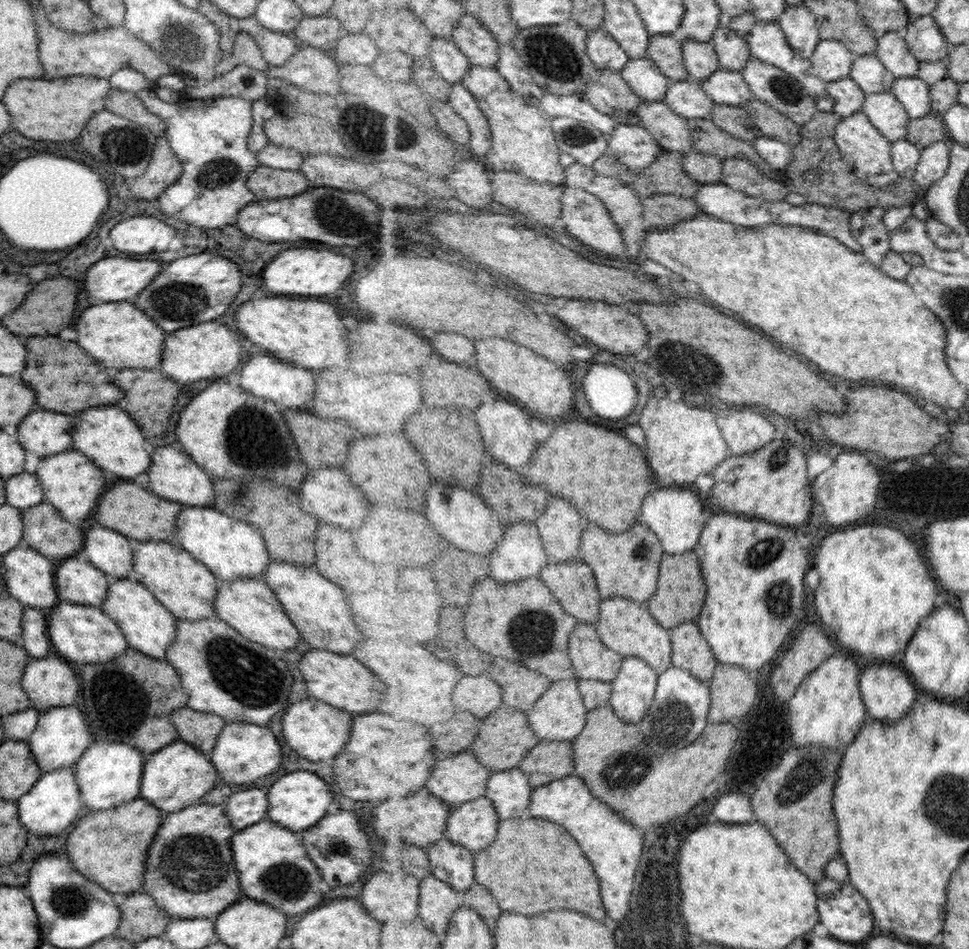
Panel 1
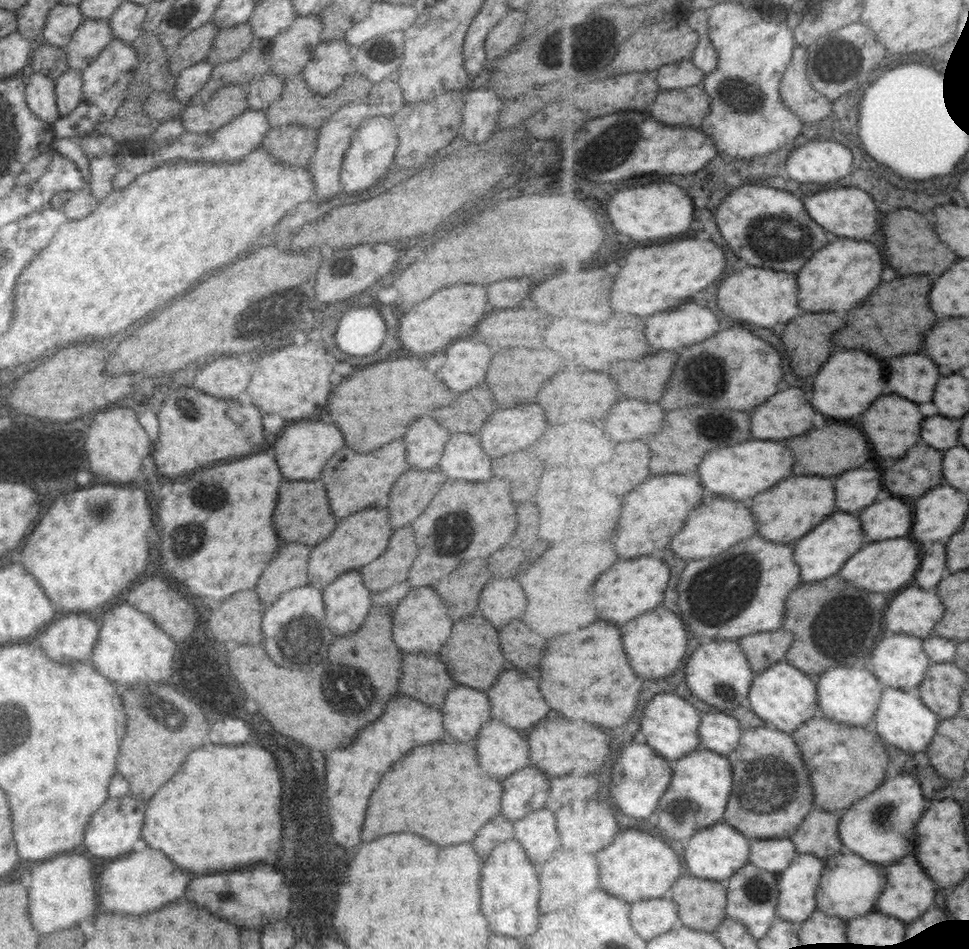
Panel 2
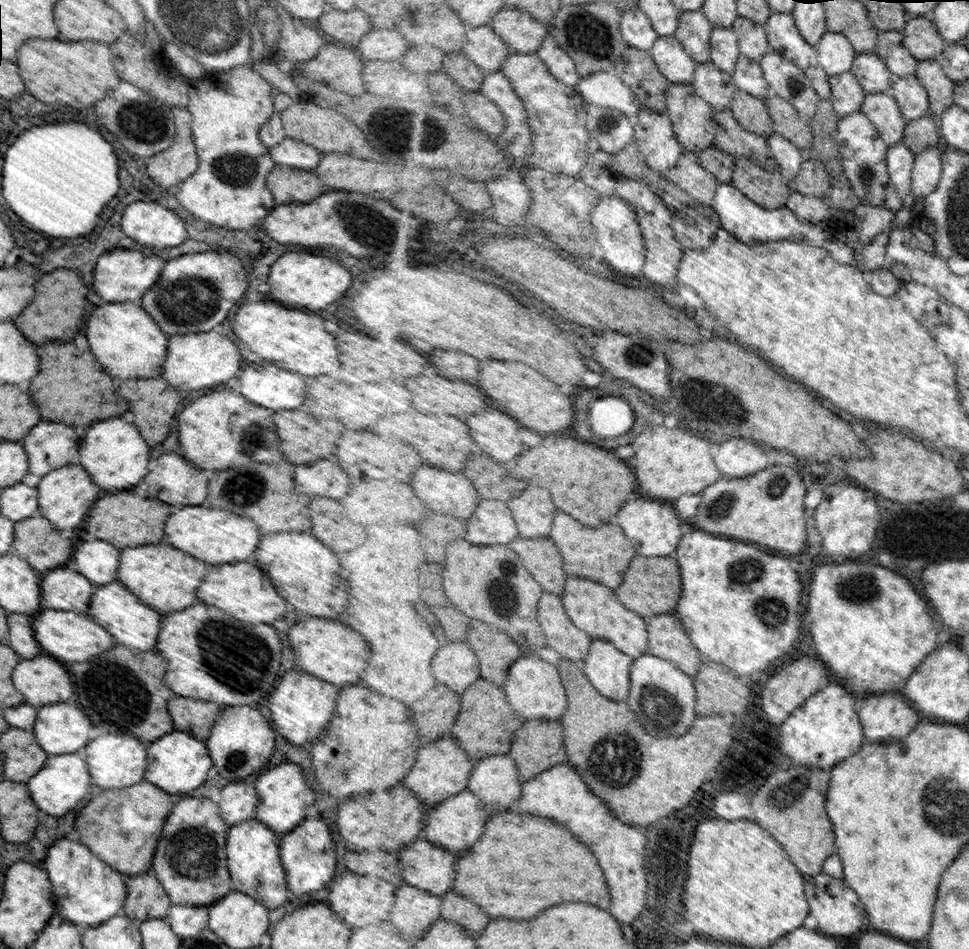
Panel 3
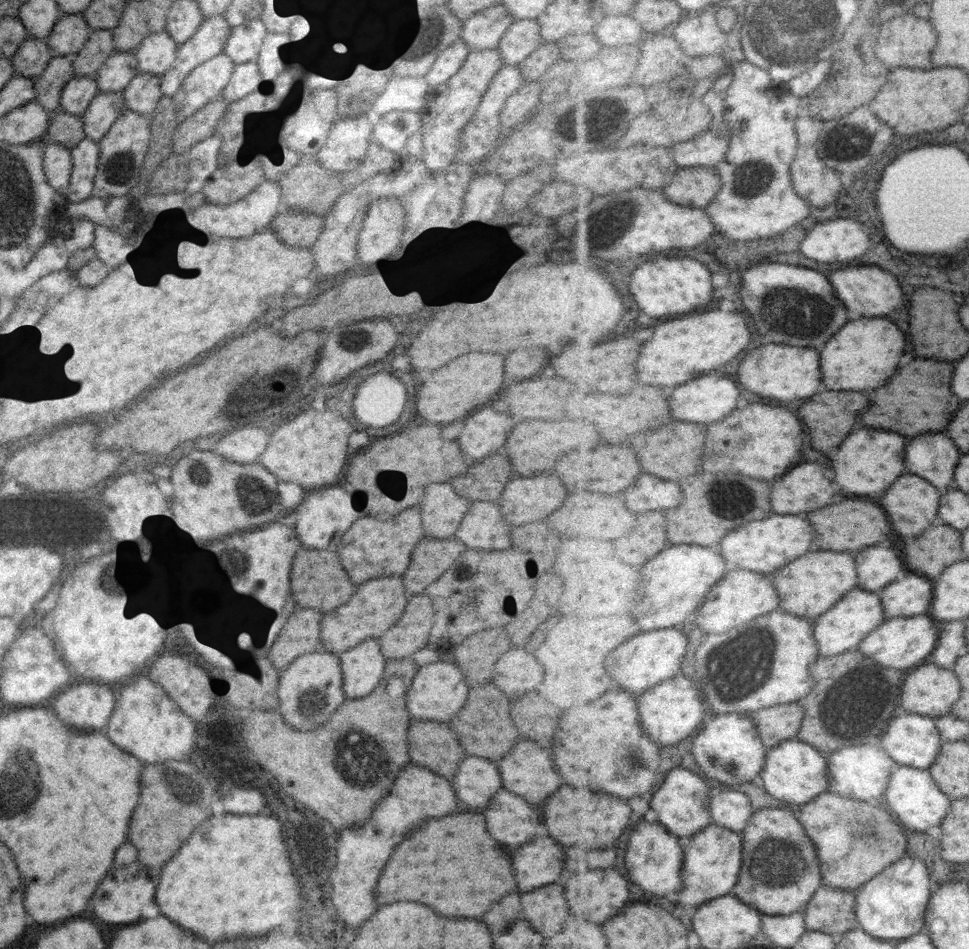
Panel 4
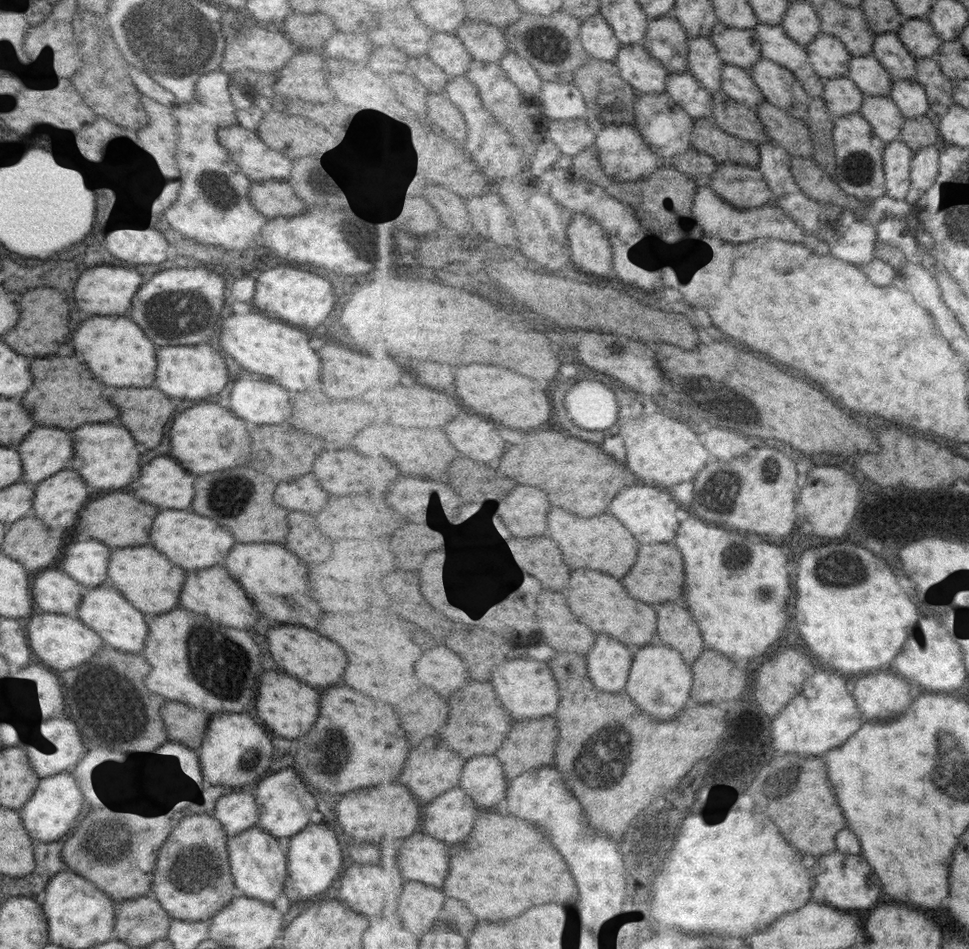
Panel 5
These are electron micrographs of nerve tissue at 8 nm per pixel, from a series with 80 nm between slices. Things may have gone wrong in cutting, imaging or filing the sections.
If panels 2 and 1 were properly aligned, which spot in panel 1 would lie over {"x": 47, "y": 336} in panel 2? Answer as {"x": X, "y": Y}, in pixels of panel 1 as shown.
{"x": 917, "y": 383}

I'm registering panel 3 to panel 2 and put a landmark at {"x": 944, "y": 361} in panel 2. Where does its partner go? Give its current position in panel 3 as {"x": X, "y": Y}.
{"x": 24, "y": 430}

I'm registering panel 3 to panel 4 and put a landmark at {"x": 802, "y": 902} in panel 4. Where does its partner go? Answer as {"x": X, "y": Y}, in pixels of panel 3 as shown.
{"x": 166, "y": 890}

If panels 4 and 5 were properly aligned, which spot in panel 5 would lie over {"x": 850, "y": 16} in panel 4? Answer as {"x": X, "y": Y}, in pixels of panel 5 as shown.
{"x": 108, "y": 23}

